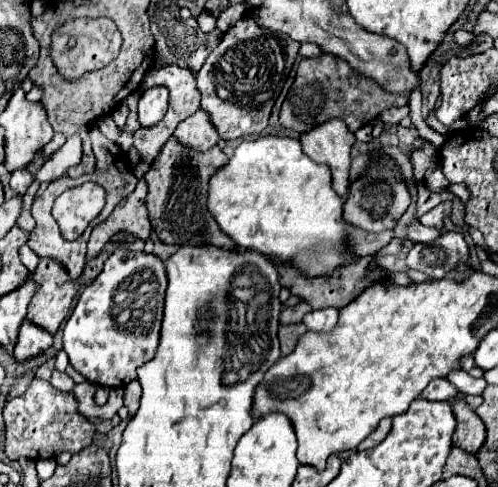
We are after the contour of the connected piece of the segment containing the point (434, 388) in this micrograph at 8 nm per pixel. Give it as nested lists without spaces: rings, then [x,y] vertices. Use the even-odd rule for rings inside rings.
[[[435,380],[435,382],[429,382],[429,386],[421,394],[421,398],[435,402],[435,400],[451,400],[451,398],[455,398],[455,394],[457,394],[457,390],[447,380]]]

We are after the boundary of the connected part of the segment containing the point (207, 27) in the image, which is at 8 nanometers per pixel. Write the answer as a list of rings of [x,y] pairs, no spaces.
[[[203,10],[203,12],[199,14],[199,28],[201,28],[203,32],[211,32],[211,30],[215,28],[215,24],[217,24],[217,16],[215,16],[215,14],[211,14],[211,12],[207,12],[207,10]]]

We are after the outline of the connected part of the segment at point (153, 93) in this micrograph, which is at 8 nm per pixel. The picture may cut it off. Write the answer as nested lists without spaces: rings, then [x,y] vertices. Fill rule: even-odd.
[[[155,86],[143,92],[139,100],[139,122],[141,126],[153,126],[157,124],[163,114],[167,112],[167,88],[165,86]]]

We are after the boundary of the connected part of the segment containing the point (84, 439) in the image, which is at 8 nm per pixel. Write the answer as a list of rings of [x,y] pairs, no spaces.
[[[33,378],[27,386],[27,392],[9,400],[3,408],[7,428],[5,452],[9,460],[19,460],[21,456],[31,460],[57,458],[61,452],[77,454],[79,450],[91,446],[95,436],[95,424],[79,414],[77,406],[79,402],[73,392],[61,392],[53,388],[47,380]]]

